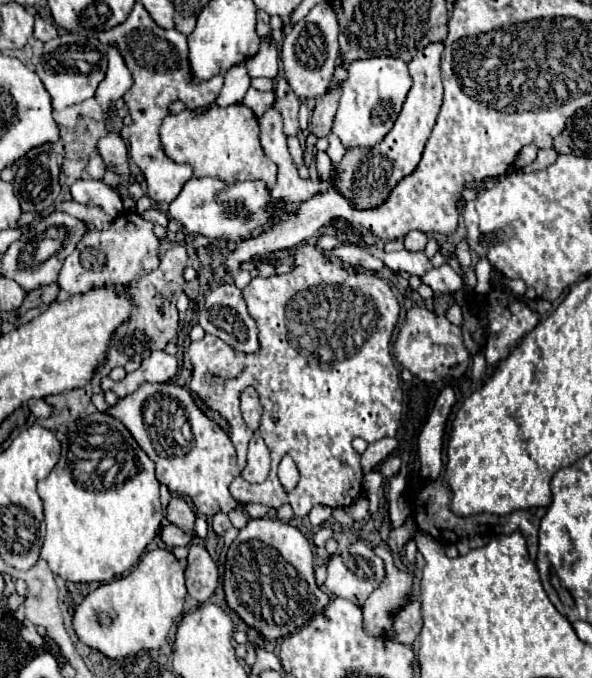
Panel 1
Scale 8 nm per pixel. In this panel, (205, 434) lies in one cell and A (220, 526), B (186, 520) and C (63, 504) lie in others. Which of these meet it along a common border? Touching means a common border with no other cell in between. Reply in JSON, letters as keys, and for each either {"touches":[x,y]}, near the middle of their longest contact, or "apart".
{"A":{"touches":[218,512]},"B":{"touches":[188,500]},"C":{"touches":[138,445]}}

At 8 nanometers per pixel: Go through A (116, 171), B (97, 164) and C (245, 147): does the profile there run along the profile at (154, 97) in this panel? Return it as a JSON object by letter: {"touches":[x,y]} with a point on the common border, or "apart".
{"A":{"touches":[127,147]},"B":"apart","C":{"touches":[166,152]}}

